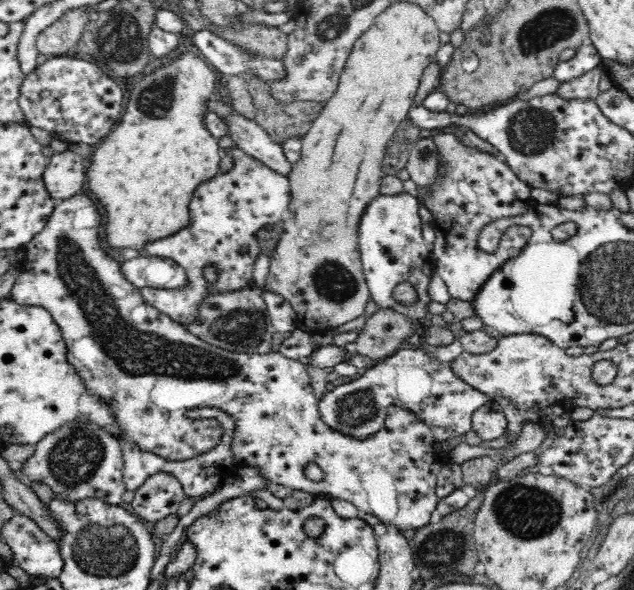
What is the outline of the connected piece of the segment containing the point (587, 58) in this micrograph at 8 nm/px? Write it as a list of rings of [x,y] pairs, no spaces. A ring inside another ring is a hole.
[[[591,41],[576,47],[576,54],[571,59],[561,61],[555,67],[553,76],[560,83],[582,77],[586,72],[600,68],[603,57],[595,49]]]

